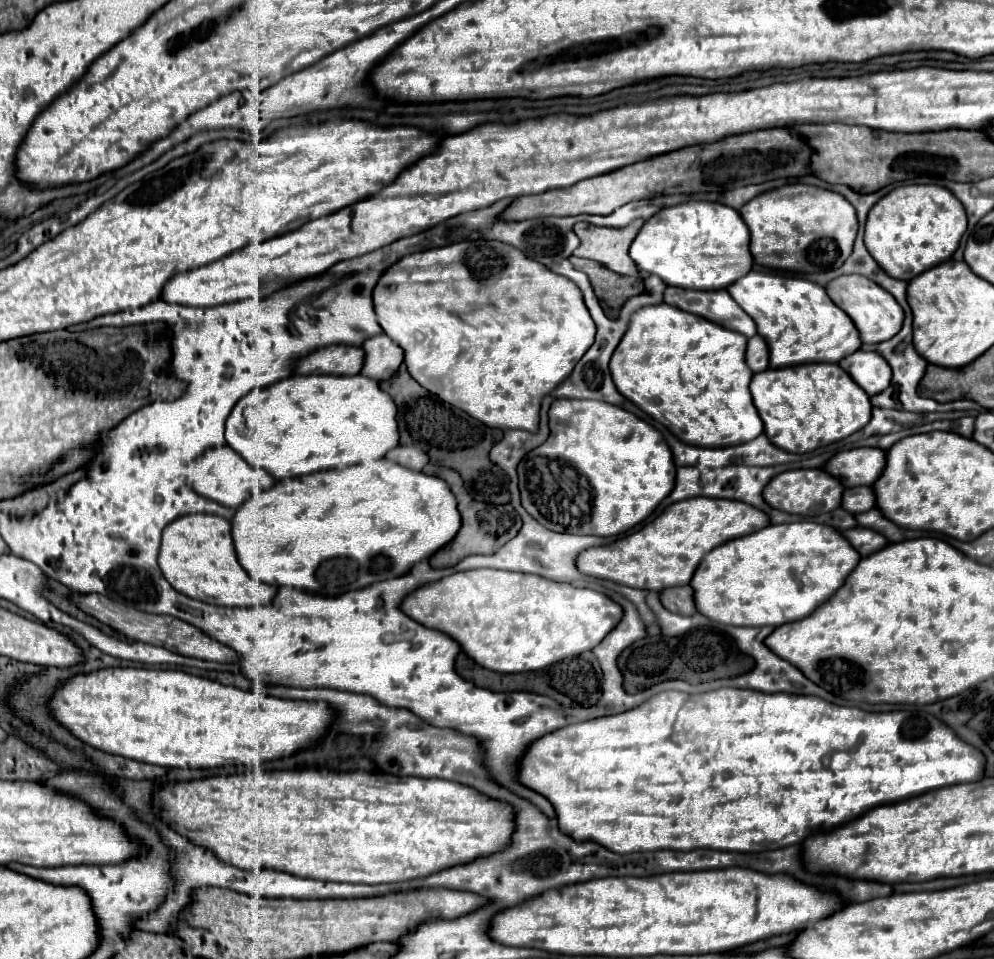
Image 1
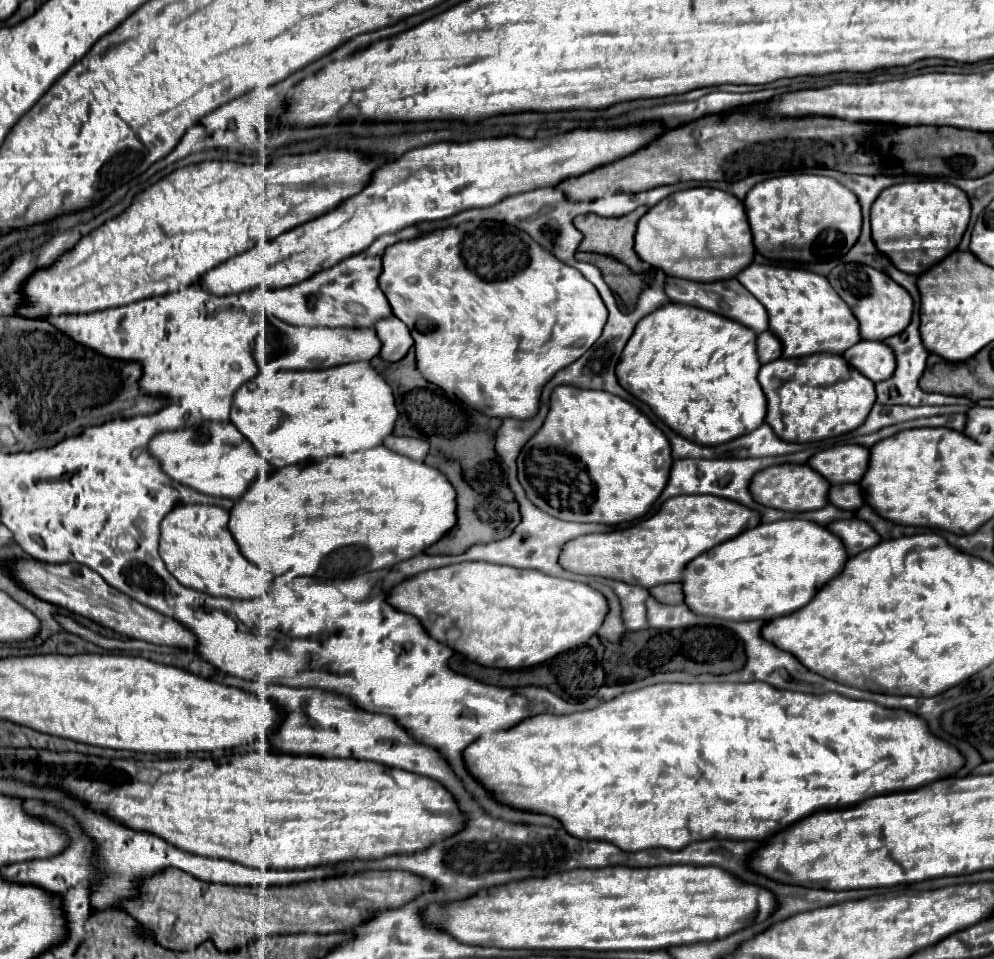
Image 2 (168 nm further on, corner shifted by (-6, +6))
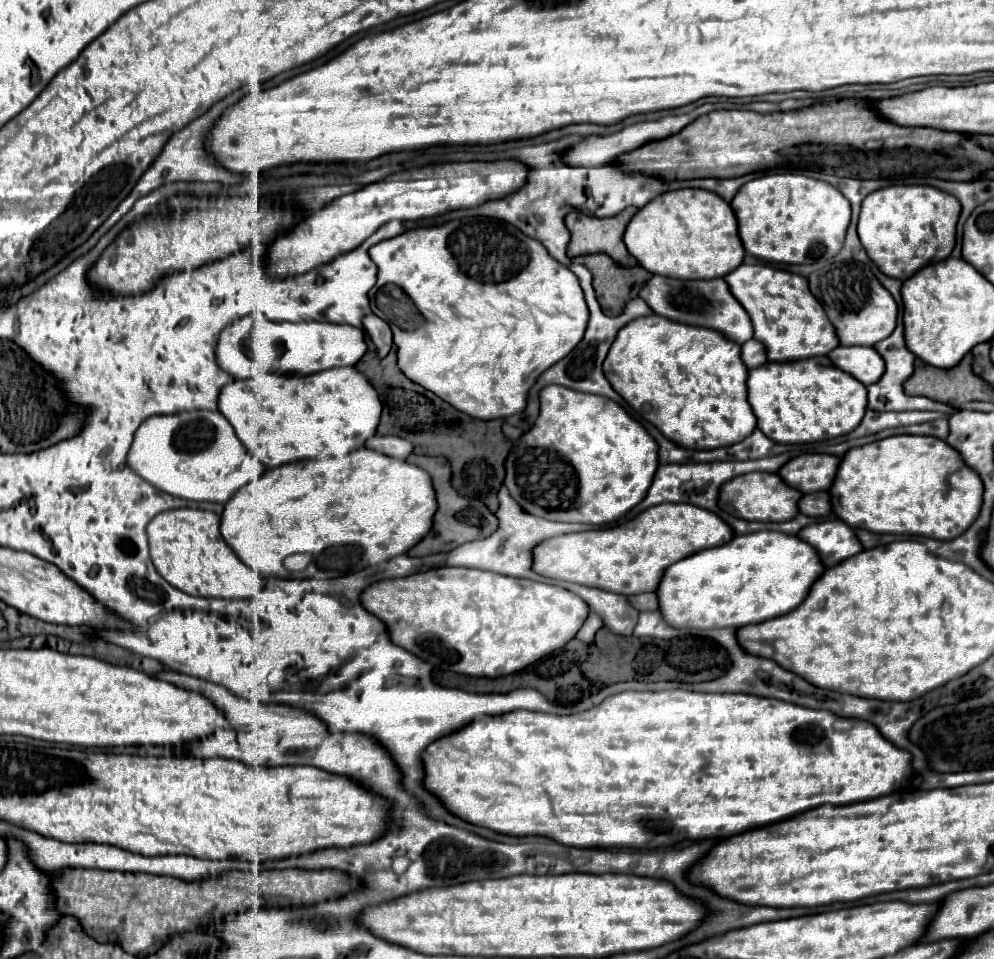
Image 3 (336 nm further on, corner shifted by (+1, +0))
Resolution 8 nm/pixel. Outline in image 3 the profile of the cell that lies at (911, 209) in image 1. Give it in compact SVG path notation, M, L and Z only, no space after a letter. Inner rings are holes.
M895 185L873 191L865 197L857 231L869 259L879 271L905 281L921 267L939 263L951 255L959 215L961 203L945 191L927 185Z

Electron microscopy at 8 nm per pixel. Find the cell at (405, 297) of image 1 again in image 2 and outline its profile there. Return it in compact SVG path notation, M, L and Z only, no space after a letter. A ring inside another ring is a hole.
M468 221L468 223L452 225L446 229L436 229L436 231L424 233L412 241L398 241L384 251L382 275L378 281L380 281L380 289L384 291L390 307L392 307L392 313L398 319L402 319L412 333L414 349L416 349L416 365L418 365L418 371L424 375L424 379L440 385L446 393L456 395L468 407L472 407L472 409L476 409L488 417L500 417L500 419L534 417L538 413L538 407L540 407L542 387L560 369L564 369L566 365L576 361L580 355L584 355L598 341L598 337L604 329L604 321L608 317L606 307L604 307L596 287L592 283L588 283L588 279L584 279L584 275L578 269L558 261L550 251L540 247L526 231L522 231L514 225L500 223L500 221L480 221L480 223Z

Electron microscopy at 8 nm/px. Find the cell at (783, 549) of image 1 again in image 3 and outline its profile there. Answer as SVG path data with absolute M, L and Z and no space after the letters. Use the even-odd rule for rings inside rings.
M757 531L673 563L659 583L657 597L669 625L685 629L683 635L705 637L705 629L739 629L797 609L823 571L825 565L809 543L779 531Z

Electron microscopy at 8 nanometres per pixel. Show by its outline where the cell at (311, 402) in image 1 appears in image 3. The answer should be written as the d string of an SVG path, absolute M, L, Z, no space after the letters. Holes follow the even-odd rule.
M337 367L305 377L265 375L233 381L219 395L219 411L233 425L239 441L269 469L361 449L377 433L381 409L375 387L355 367Z

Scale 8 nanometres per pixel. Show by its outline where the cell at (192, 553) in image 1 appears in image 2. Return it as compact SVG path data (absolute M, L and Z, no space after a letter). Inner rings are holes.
M178 505L174 507L160 523L160 557L166 563L166 569L184 585L196 591L204 591L214 597L230 597L230 599L254 599L268 591L272 585L272 575L262 571L258 565L252 565L242 553L228 531L228 511L216 505Z

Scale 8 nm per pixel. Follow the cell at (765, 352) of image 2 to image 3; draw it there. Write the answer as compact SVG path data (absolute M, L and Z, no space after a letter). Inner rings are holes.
M749 339L747 343L743 343L741 347L741 359L747 365L747 369L759 367L763 363L767 363L767 355L765 355L765 347L761 343L757 343L757 339Z

